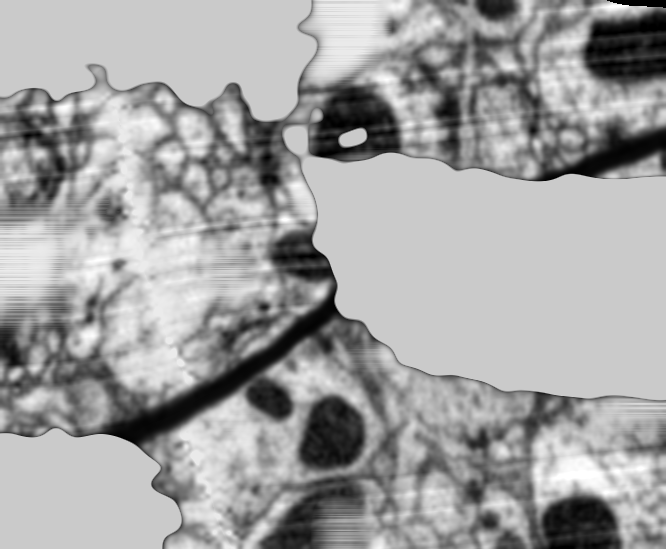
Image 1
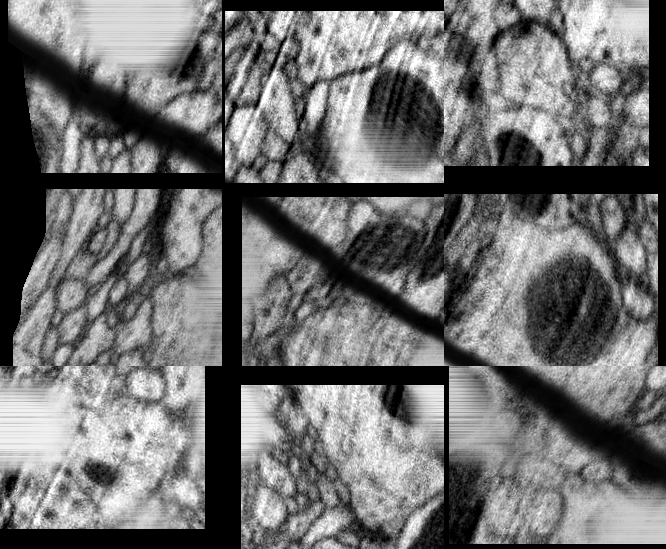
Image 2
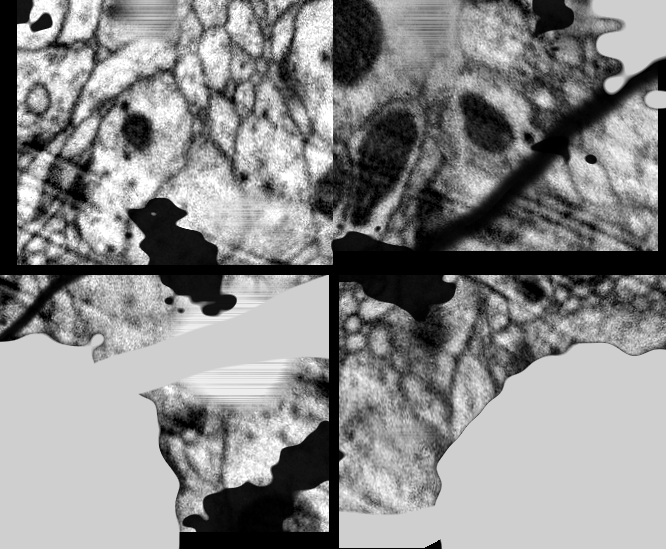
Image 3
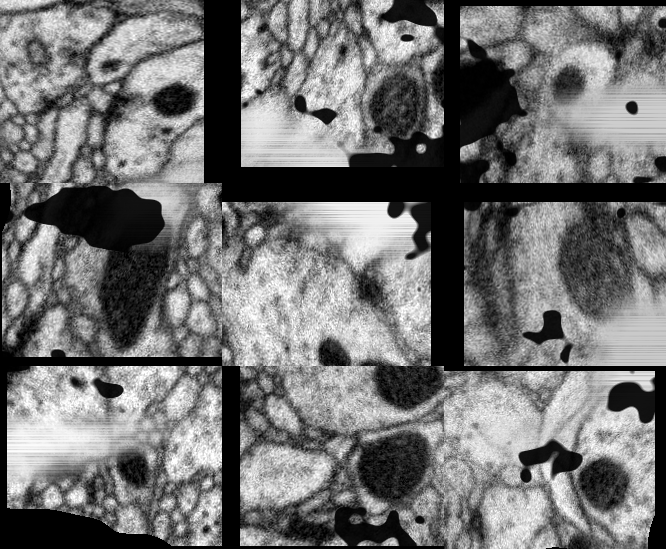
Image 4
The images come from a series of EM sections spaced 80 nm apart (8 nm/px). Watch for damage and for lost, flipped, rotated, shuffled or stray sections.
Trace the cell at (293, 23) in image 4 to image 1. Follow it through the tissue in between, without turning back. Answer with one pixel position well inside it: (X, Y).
(192, 127)

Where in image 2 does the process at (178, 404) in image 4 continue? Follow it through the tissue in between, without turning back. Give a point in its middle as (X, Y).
(268, 510)

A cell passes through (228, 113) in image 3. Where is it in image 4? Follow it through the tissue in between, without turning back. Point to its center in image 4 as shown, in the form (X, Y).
(293, 76)

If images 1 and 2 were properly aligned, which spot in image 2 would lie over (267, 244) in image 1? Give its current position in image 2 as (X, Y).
(341, 239)

